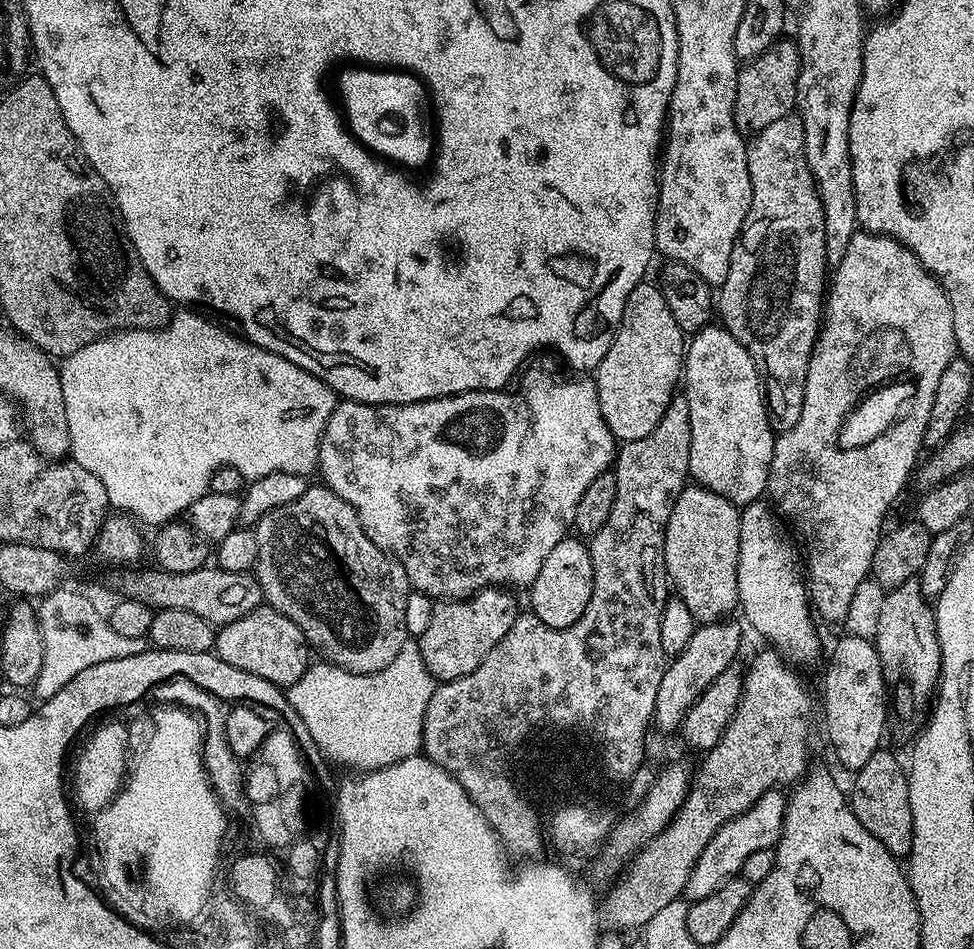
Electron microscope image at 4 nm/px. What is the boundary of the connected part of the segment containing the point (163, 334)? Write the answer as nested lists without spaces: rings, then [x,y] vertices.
[[[196,310],[177,311],[163,328],[124,328],[120,332],[99,336],[97,340],[82,346],[74,354],[63,357],[58,371],[62,382],[62,398],[66,406],[68,433],[72,443],[71,459],[86,470],[90,470],[90,474],[97,476],[102,486],[106,486],[108,502],[113,509],[131,514],[141,525],[167,524],[175,521],[179,517],[176,516],[179,512],[180,515],[187,513],[190,505],[198,502],[198,498],[209,492],[210,478],[214,470],[219,468],[238,470],[238,474],[242,474],[248,482],[266,478],[266,474],[279,472],[311,477],[311,472],[313,475],[317,471],[320,462],[320,439],[326,430],[326,422],[330,422],[330,414],[334,414],[338,403],[338,397],[331,386],[319,380],[314,374],[302,370],[294,362],[262,346],[251,344],[249,340],[237,336],[235,332],[229,332],[227,328]]]

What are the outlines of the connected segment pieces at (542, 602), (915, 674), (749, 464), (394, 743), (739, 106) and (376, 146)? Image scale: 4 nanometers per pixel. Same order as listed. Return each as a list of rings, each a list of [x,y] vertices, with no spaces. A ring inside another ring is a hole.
[[[566,538],[546,554],[546,562],[542,562],[542,570],[538,570],[538,578],[530,585],[532,592],[531,615],[546,622],[548,628],[565,628],[574,626],[578,618],[582,618],[582,610],[586,610],[586,602],[590,602],[592,593],[592,559],[588,553],[588,544],[583,539]]]
[[[919,579],[902,582],[902,586],[891,589],[885,596],[888,597],[881,602],[880,613],[876,616],[876,636],[874,635],[885,673],[902,671],[907,660],[920,660],[920,668],[912,672],[910,692],[916,698],[931,697],[940,678],[940,647],[936,637],[933,605],[921,594]]]
[[[723,326],[701,328],[699,332],[695,333],[695,335],[687,341],[684,354],[684,371],[682,373],[682,395],[688,399],[688,405],[690,406],[689,477],[706,490],[714,490],[714,494],[722,494],[722,498],[726,498],[731,504],[743,506],[745,504],[757,503],[757,501],[759,501],[768,491],[770,462],[772,461],[772,455],[774,454],[777,433],[773,432],[770,422],[768,421],[768,406],[764,399],[764,385],[762,383],[761,374],[759,370],[756,369],[754,358],[750,358],[746,346],[742,346],[742,342],[738,342],[738,338],[734,338],[734,334],[730,334],[727,328]]]
[[[415,643],[402,646],[398,658],[377,672],[363,676],[357,672],[348,672],[336,664],[327,662],[309,663],[308,669],[298,678],[298,682],[287,685],[286,695],[290,706],[306,722],[306,730],[310,730],[310,738],[324,753],[329,761],[337,760],[340,764],[352,768],[357,773],[373,772],[379,768],[390,766],[394,762],[402,762],[406,758],[417,755],[423,749],[422,726],[426,718],[426,706],[430,706],[430,698],[434,681],[430,670],[426,670],[426,662],[422,662],[422,654]]]
[[[782,38],[769,47],[757,60],[745,63],[737,71],[734,120],[736,128],[743,135],[750,136],[758,133],[777,119],[793,113],[800,70],[800,49],[795,41]]]
[[[348,66],[344,73],[340,76],[340,100],[338,96],[338,104],[342,109],[342,115],[347,123],[348,131],[356,134],[359,133],[360,128],[360,100],[385,100],[386,103],[392,104],[396,99],[404,100],[404,116],[376,116],[372,120],[372,144],[370,148],[373,153],[379,154],[381,157],[387,158],[393,165],[399,166],[401,169],[409,170],[408,168],[420,168],[424,163],[427,165],[434,156],[434,136],[428,133],[428,120],[430,124],[430,96],[426,91],[426,85],[423,80],[418,76],[413,76],[411,72],[405,72],[403,70],[385,70],[379,66]]]

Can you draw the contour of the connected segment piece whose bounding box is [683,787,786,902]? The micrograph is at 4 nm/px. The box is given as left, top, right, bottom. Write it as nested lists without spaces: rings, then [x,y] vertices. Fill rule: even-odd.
[[[779,787],[769,788],[766,794],[762,794],[762,798],[758,798],[758,802],[754,802],[754,806],[750,806],[750,810],[723,824],[718,834],[706,842],[706,850],[702,850],[698,862],[694,862],[694,870],[690,870],[690,878],[684,887],[684,900],[701,900],[714,894],[714,890],[721,888],[726,881],[740,876],[742,864],[746,858],[750,858],[750,854],[767,848],[775,849],[784,829],[786,807],[785,793],[780,792],[783,791]]]

